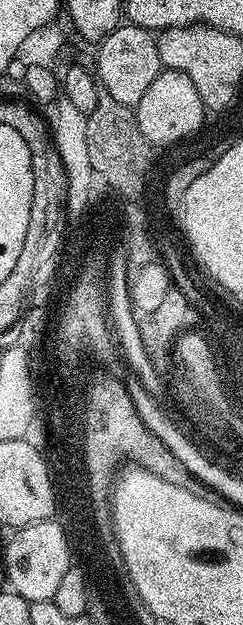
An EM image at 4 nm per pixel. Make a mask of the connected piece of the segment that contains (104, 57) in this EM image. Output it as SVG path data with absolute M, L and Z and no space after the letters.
M120 24L112 33L97 43L98 70L96 77L101 89L112 96L112 100L120 100L120 104L131 108L137 107L140 96L148 92L152 80L164 69L158 51L158 39L151 31L142 26Z

